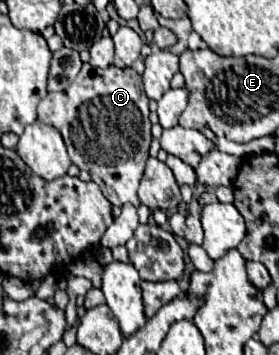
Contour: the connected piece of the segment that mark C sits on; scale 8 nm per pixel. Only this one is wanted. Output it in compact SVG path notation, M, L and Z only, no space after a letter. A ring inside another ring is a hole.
M83 64L75 82L61 92L49 92L37 110L41 112L45 124L55 126L61 132L63 140L73 140L67 144L71 162L91 174L91 180L99 184L99 188L105 192L105 198L113 206L123 206L129 202L139 208L141 202L137 198L137 188L143 176L145 160L149 158L151 122L149 98L145 96L141 76L133 68L109 66L107 70L99 70L91 64ZM89 110L103 110L103 124L93 122ZM131 132L141 134L141 162L137 160L137 164L135 150L127 150L127 138Z

